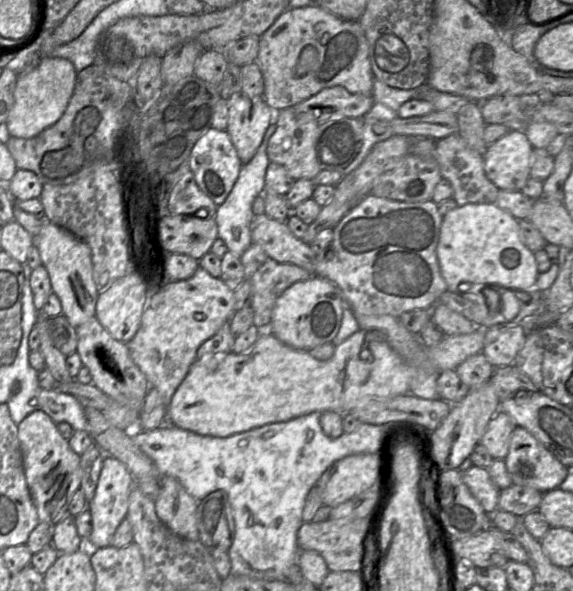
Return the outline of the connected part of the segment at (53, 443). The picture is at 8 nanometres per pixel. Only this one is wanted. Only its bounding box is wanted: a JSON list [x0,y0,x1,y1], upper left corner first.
[18,410,81,525]

